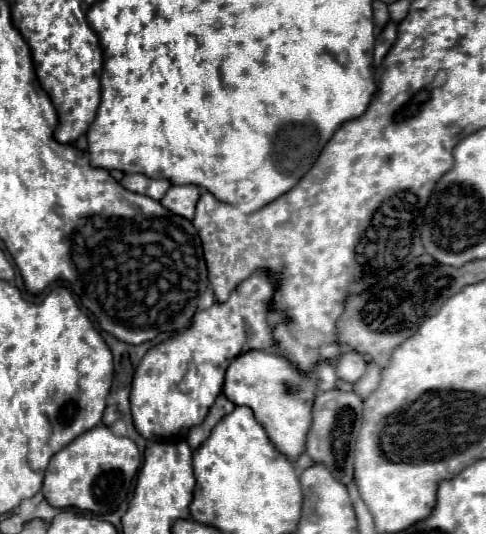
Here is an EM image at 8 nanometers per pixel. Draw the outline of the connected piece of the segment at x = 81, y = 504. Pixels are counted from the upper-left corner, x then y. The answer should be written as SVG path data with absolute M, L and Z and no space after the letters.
M101 423L95 429L79 435L51 457L41 491L47 503L55 509L75 507L81 511L91 511L93 515L107 515L125 501L139 465L141 455L137 445L129 437L113 435L109 427Z

